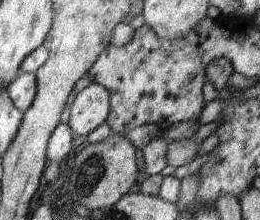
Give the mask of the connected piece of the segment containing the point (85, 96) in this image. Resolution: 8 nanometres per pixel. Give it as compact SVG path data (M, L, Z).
M91 83L76 95L70 105L68 125L79 141L106 121L110 113L109 101L110 93L97 83Z

